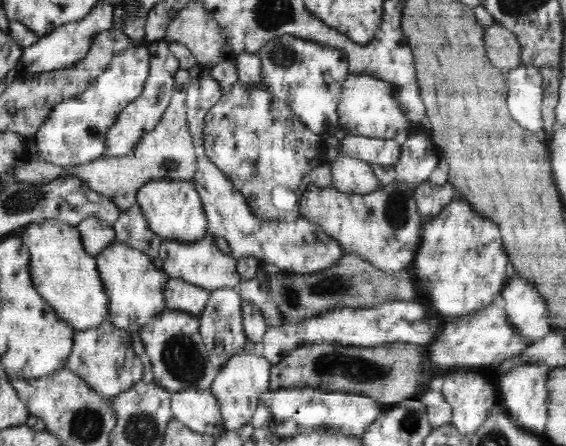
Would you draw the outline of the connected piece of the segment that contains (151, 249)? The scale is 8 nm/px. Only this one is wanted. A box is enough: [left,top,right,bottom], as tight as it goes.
[113,201,164,259]

